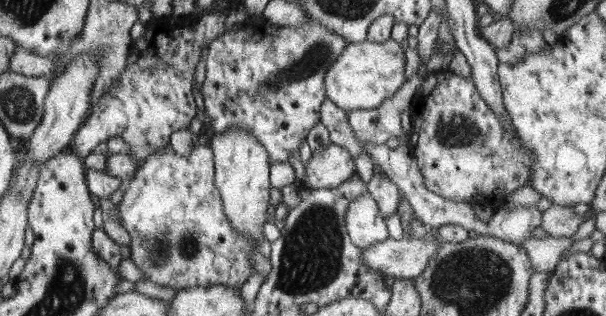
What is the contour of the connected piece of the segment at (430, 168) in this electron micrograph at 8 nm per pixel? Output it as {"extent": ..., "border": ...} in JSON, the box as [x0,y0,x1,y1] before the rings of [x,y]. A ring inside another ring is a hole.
{"extent":[408,70,533,204],"border":[[[446,70],[440,78],[439,74],[427,75],[421,91],[410,104],[410,112],[412,128],[408,146],[412,148],[412,154],[424,176],[425,186],[430,191],[458,203],[471,204],[473,200],[491,200],[491,196],[497,198],[497,202],[503,202],[503,198],[506,202],[507,197],[517,188],[531,185],[529,175],[533,152],[521,144],[521,138],[513,125],[503,128],[503,122],[481,98],[472,77],[461,77],[450,70]]]}

